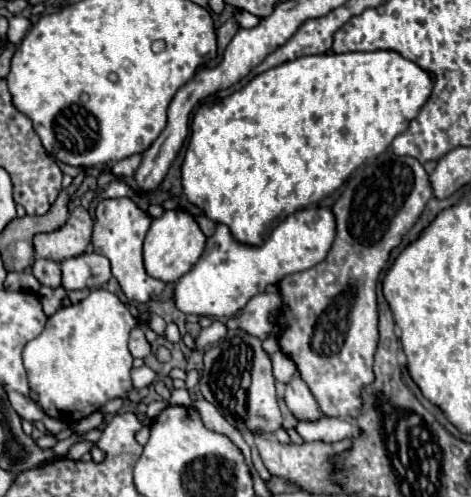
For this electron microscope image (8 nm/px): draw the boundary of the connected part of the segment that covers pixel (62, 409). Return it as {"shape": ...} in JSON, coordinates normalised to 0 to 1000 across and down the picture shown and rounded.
{"shape":[[[202,581],[185,602],[117,626],[100,642],[91,670],[66,682],[49,702],[49,734],[62,759],[62,779],[83,795],[83,815],[91,819],[91,827],[113,843],[130,843],[138,851],[163,851],[176,839],[210,827],[236,803],[248,799],[265,803],[282,783],[278,771],[282,714],[270,702],[270,682],[274,666],[291,654],[295,646],[248,602],[248,594],[223,581]]]}

